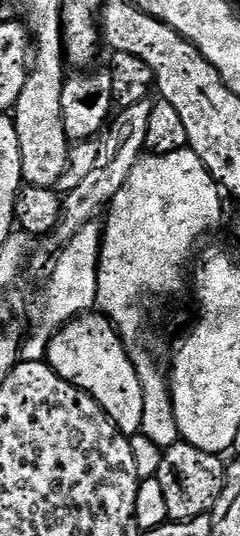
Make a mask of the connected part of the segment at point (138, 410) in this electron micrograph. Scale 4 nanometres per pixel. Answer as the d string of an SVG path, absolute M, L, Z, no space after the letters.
M99 312L83 313L71 321L65 322L52 335L46 361L58 376L62 376L62 380L66 380L70 384L74 384L78 389L88 393L108 413L112 423L123 434L133 436L139 434L142 428L142 384L138 380L133 355L131 353L128 355L128 350L124 347L120 334L121 331L115 326L111 318Z

